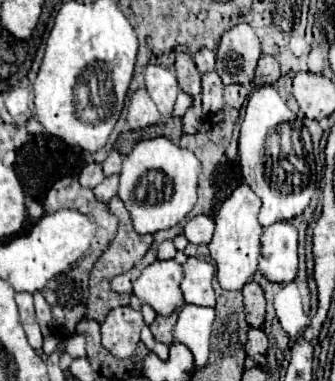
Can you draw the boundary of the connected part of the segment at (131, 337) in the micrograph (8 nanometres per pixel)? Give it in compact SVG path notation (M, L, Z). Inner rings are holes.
M116 307L108 313L104 323L100 323L102 345L114 357L132 357L138 341L140 329L144 327L142 313L132 307Z

